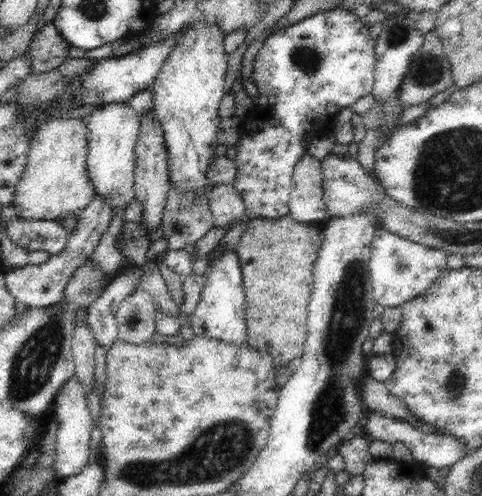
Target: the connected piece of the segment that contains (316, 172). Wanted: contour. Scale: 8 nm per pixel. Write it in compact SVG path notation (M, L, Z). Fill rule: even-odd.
M304 153L293 170L289 215L299 223L311 223L328 216L323 201L321 161Z

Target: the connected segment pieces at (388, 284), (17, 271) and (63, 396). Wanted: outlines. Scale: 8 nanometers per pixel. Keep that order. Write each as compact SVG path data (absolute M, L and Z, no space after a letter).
M381 226L376 230L370 245L371 259L369 260L369 271L373 286L373 303L380 304L380 306L391 306L394 308L394 306L402 306L409 300L415 299L423 292L426 292L432 286L432 283L442 274L442 271L448 268L446 256L449 254L447 252L416 244L416 242L392 234L389 230L384 230Z
M99 194L88 203L84 210L77 214L77 223L70 233L67 245L62 252L50 255L49 259L39 265L29 264L26 266L6 268L4 280L10 294L28 307L48 308L52 305L63 305L64 289L72 278L72 273L94 252L99 243L100 237L113 217L109 204Z
M76 375L60 388L54 402L54 418L58 420L58 429L56 432L56 452L54 472L56 478L65 478L80 474L80 471L89 464L89 457L94 441L92 434L92 417L88 408L88 398L83 383L79 381Z

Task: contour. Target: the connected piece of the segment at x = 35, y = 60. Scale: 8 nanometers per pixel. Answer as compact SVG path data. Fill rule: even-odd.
M54 19L42 25L23 52L31 62L29 74L50 72L68 60L71 44L58 33Z

